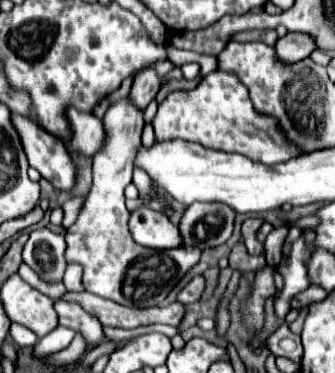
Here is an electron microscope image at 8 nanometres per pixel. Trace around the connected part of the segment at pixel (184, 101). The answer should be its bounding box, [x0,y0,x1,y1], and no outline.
[152,70,300,166]

